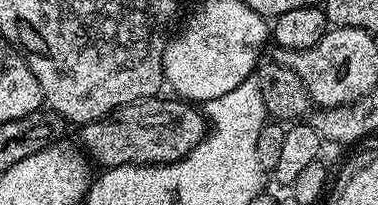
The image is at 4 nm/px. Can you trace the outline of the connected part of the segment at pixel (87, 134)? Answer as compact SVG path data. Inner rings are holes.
M151 98L148 100L137 100L134 104L125 104L120 106L115 112L110 113L108 116L103 116L101 120L94 120L91 124L81 125L80 132L82 132L82 144L85 155L89 157L95 165L99 164L99 169L105 170L108 168L119 168L125 164L171 164L180 158L184 158L190 151L192 151L198 143L208 135L208 120L197 112L193 103L187 102L181 98L169 98L170 100L162 100L163 98Z

